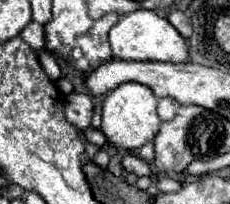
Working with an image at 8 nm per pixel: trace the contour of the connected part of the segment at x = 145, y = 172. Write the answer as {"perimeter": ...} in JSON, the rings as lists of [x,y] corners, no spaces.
{"perimeter":[[[125,156],[125,158],[121,160],[121,166],[123,166],[127,172],[133,172],[133,174],[137,174],[137,176],[149,176],[149,174],[151,174],[149,164],[147,164],[143,158],[139,158],[139,156]]]}

